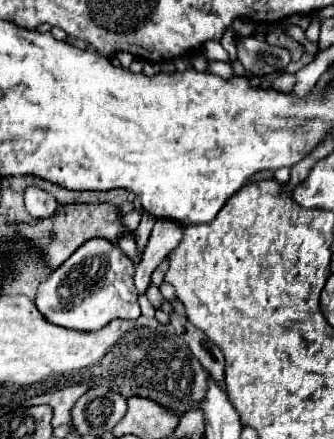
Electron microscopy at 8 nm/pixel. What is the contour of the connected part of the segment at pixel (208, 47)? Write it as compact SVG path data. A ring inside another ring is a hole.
M206 41L204 43L204 55L210 59L210 61L230 61L228 53L224 51L224 47L218 43L218 41Z

